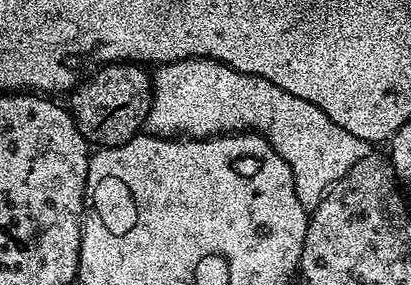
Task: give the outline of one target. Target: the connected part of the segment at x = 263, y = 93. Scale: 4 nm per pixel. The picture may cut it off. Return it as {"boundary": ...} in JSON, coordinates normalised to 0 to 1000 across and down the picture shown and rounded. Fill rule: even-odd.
{"boundary":[[[453,204],[438,218],[399,218],[367,277],[367,375],[355,453],[392,484],[443,477],[518,484],[538,470],[608,463],[630,470],[703,575],[723,702],[749,744],[781,716],[793,681],[869,561],[905,537],[905,502],[839,463],[771,365],[674,309],[623,260],[577,253],[516,204]]]}

